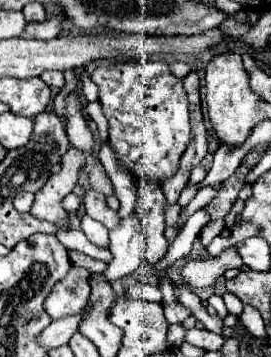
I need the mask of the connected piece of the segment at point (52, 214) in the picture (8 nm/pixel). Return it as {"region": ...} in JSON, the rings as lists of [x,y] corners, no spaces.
{"region":[[[69,148],[61,158],[61,172],[51,174],[45,186],[35,194],[31,214],[39,220],[49,220],[55,224],[65,222],[65,210],[61,206],[63,198],[73,192],[81,164],[85,164],[85,154],[79,148]]]}

